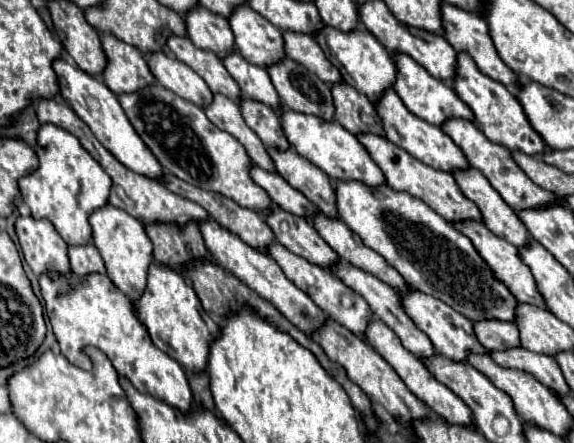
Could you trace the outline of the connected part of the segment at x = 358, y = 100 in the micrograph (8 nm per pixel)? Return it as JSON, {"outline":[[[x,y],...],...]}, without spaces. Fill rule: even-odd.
{"outline":[[[335,83],[331,93],[335,101],[335,121],[349,129],[349,133],[375,133],[385,137],[381,119],[373,103],[365,95],[361,95],[347,83]]]}

